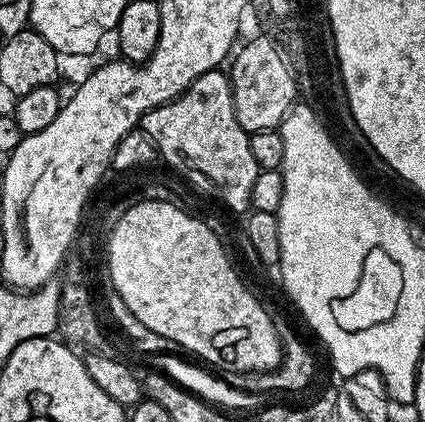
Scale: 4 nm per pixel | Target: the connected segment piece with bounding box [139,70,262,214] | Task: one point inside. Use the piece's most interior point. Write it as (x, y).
(197, 134)

